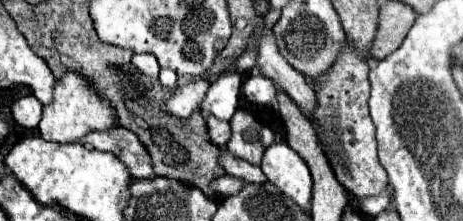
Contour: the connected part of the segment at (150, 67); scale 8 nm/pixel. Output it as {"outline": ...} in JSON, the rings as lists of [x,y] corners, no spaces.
{"outline":[[[137,53],[137,55],[133,55],[133,57],[131,57],[131,65],[133,65],[139,73],[143,73],[143,75],[147,75],[147,77],[157,77],[160,71],[158,61],[155,61],[155,57],[153,57],[151,53]]]}

